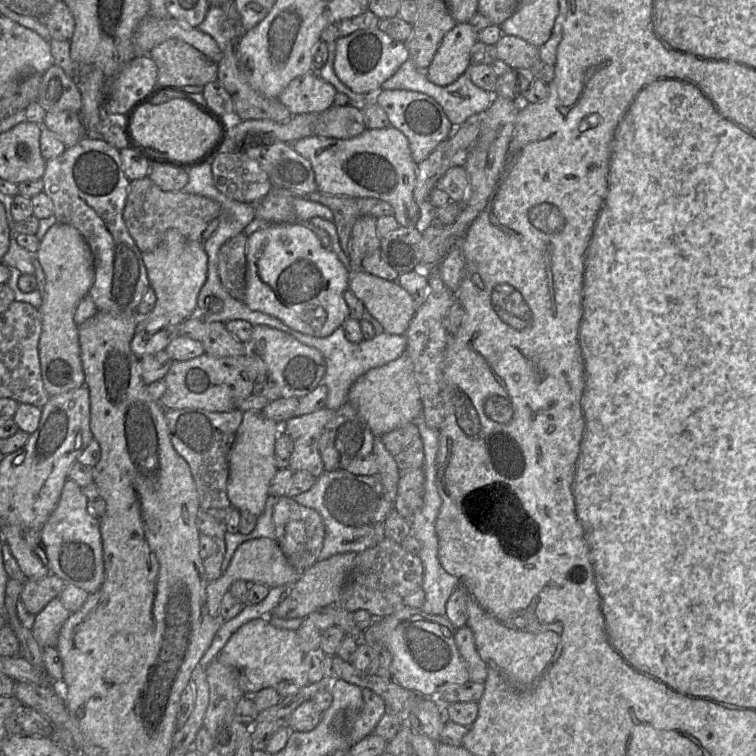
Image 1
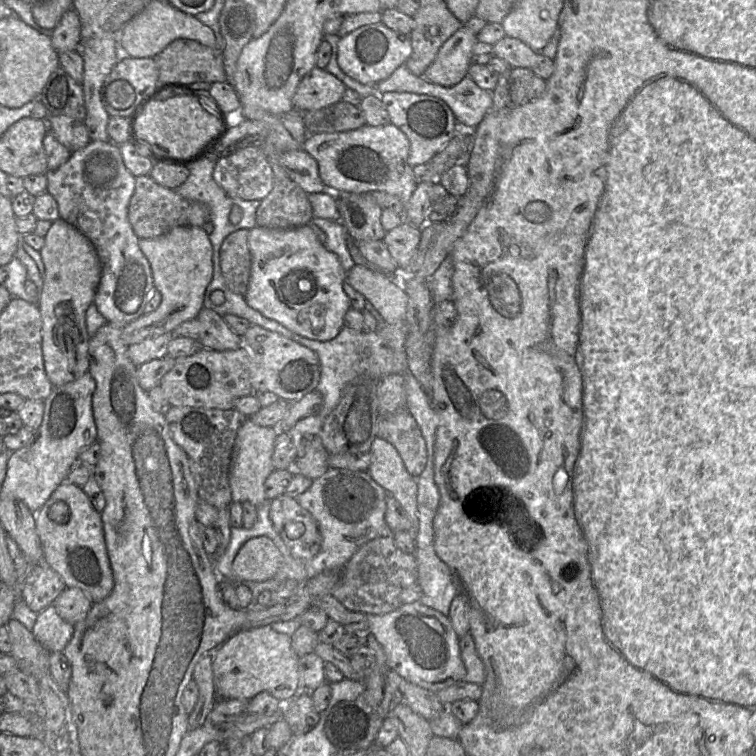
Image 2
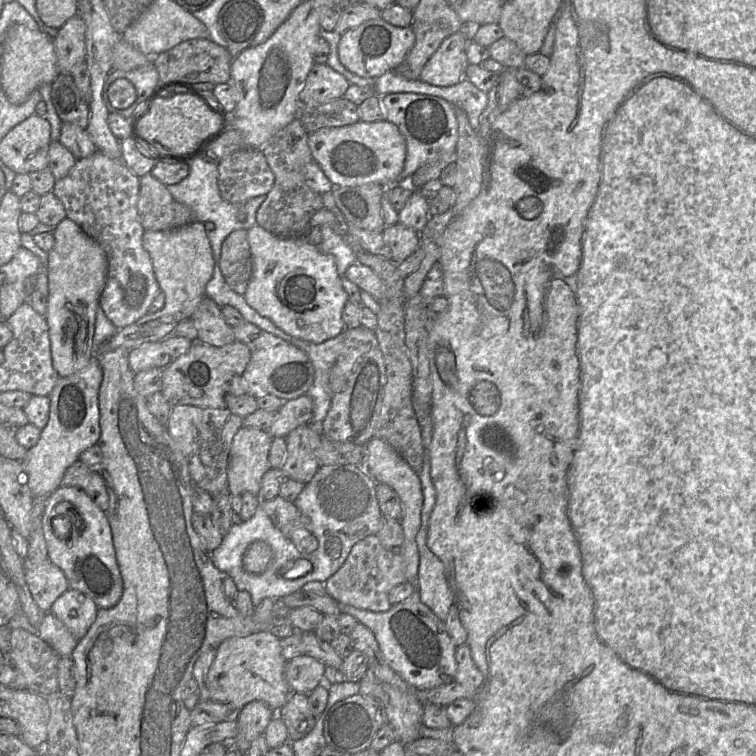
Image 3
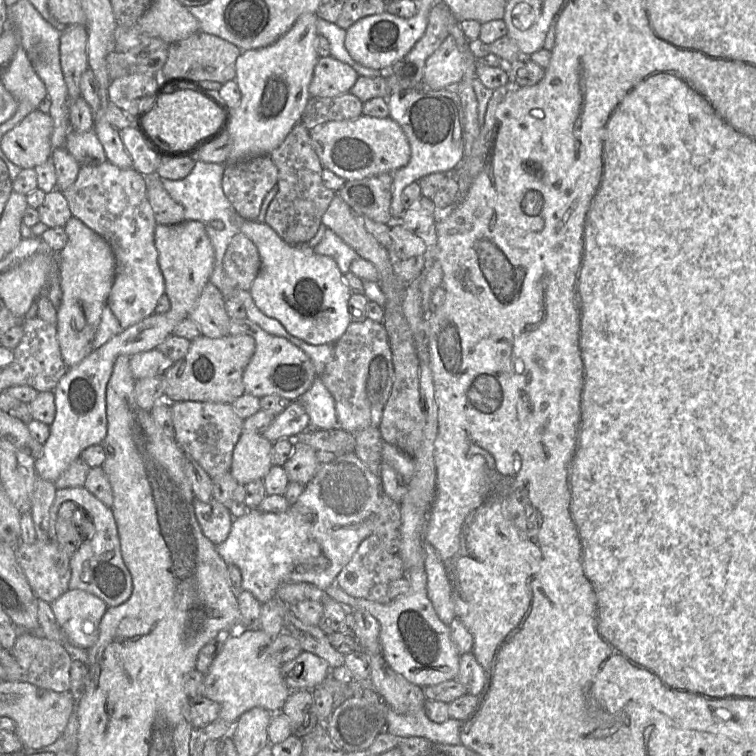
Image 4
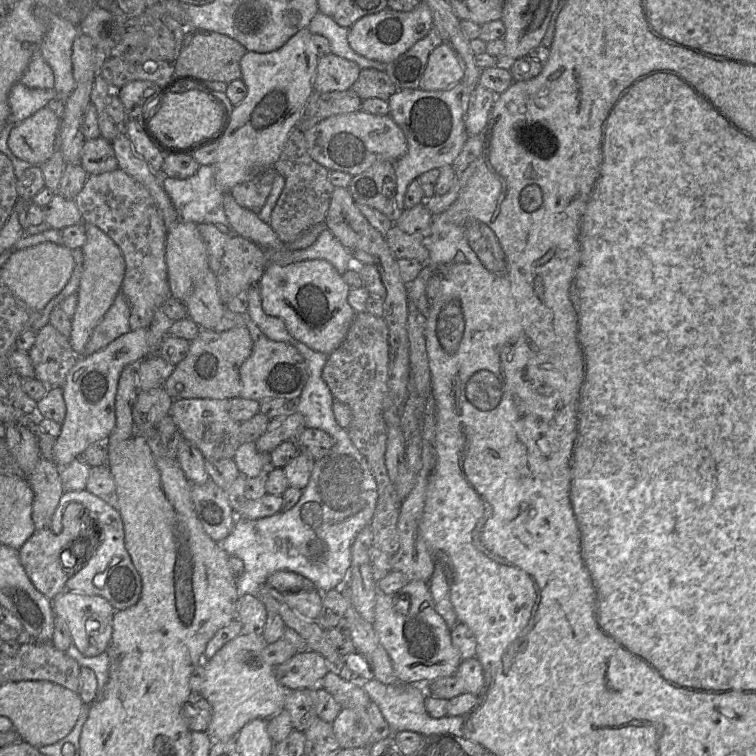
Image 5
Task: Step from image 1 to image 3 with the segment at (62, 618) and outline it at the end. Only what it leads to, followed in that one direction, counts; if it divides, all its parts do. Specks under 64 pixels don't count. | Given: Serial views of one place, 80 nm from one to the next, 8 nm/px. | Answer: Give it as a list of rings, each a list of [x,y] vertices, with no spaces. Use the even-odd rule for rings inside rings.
[[[51,612],[45,613],[36,629],[41,639],[47,642],[60,657],[70,657],[78,640],[69,629]]]

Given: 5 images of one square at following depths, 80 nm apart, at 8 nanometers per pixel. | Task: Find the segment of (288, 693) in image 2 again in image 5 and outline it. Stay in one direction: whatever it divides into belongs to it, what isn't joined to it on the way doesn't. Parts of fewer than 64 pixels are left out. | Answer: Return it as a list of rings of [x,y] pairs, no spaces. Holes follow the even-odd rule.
[[[242,632],[205,661],[205,680],[200,695],[212,708],[207,733],[213,741],[235,739],[250,720],[268,720],[283,710],[288,691],[277,681],[275,667],[263,658],[266,645],[263,635]]]

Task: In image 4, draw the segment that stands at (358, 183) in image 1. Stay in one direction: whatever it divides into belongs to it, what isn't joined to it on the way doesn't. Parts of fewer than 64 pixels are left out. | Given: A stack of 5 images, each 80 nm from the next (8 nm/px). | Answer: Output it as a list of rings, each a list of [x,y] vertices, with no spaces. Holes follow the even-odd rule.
[[[361,115],[356,119],[329,121],[309,131],[311,145],[323,168],[344,179],[359,180],[394,173],[410,160],[410,145],[402,128],[389,117]]]

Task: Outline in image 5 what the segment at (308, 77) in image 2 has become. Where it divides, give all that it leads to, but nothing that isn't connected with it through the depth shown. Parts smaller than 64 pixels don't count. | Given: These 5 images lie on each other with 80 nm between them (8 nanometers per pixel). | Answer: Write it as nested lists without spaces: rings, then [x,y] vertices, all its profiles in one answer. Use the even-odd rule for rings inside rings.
[[[332,53],[319,57],[313,80],[314,92],[346,91],[358,79],[361,68],[353,61]]]

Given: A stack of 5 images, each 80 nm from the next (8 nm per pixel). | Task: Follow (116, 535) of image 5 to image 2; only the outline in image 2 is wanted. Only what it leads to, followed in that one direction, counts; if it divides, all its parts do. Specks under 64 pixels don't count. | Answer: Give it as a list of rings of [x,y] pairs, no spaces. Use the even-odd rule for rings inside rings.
[[[67,481],[59,485],[36,512],[36,529],[44,551],[44,563],[63,578],[67,587],[82,589],[93,602],[102,601],[111,593],[114,579],[104,539],[101,513],[94,509],[82,487]]]

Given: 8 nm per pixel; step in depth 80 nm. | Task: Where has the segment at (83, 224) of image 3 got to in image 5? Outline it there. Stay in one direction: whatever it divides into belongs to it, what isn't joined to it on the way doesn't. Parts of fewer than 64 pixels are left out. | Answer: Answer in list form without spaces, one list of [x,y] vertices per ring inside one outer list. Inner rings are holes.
[[[117,168],[89,175],[74,202],[83,222],[101,229],[123,254],[125,275],[120,292],[130,307],[131,330],[149,328],[156,310],[171,297],[165,259],[167,229],[155,201],[139,182]]]

